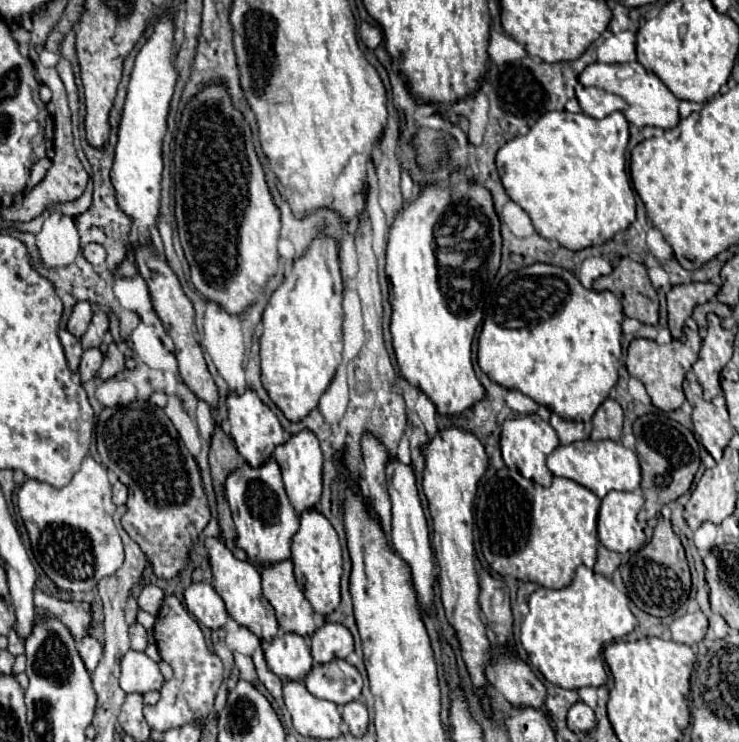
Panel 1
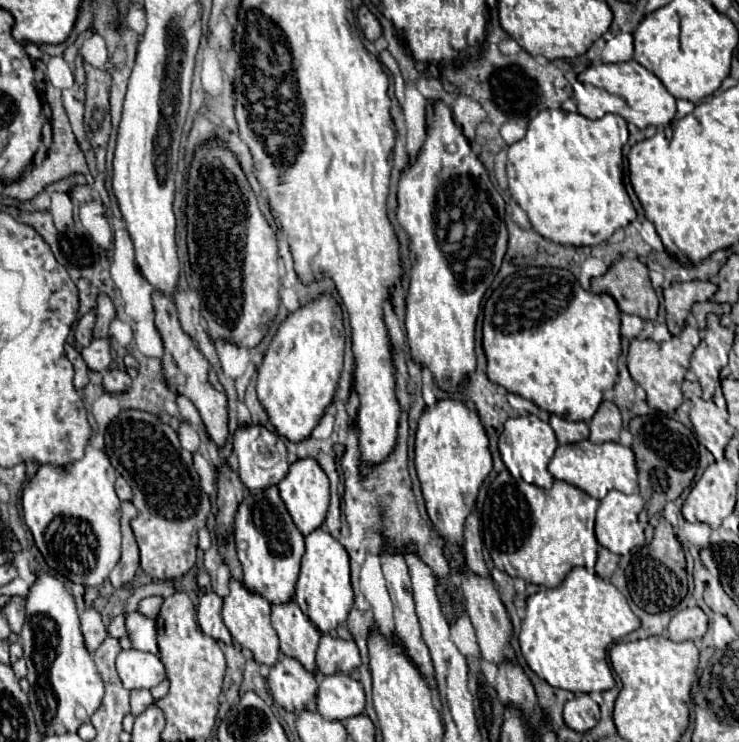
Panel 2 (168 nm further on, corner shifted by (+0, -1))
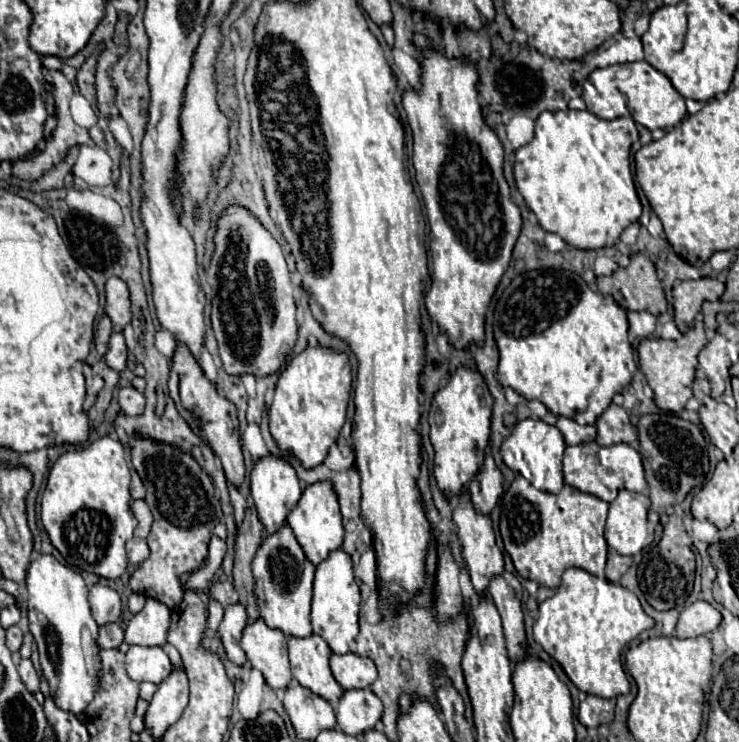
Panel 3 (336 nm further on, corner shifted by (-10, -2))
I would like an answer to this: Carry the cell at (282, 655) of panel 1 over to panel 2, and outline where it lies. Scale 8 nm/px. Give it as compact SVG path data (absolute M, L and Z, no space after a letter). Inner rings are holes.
M281 656L267 678L269 690L279 706L287 712L301 712L313 708L317 696L317 680L297 660Z

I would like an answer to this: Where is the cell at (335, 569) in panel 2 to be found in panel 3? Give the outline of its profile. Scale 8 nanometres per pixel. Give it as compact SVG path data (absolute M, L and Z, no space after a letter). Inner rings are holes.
M343 549L331 551L323 563L317 565L315 583L313 583L313 603L311 603L311 623L313 633L321 635L333 653L347 653L349 643L359 633L359 603L361 603L361 591L353 575L353 563L351 557Z

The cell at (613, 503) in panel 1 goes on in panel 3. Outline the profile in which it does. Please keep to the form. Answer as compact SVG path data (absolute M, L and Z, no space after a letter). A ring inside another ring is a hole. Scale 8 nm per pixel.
M619 491L617 499L609 503L605 539L621 555L637 555L649 545L647 511L651 501L643 493Z

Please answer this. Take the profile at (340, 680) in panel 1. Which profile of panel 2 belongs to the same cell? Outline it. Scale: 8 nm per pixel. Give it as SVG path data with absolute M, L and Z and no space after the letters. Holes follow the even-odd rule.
M345 674L325 676L317 690L317 712L325 720L343 722L365 712L363 686Z

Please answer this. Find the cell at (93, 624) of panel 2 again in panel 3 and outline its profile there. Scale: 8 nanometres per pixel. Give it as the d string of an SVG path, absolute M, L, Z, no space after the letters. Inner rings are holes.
M93 585L89 591L89 605L91 605L91 613L93 619L97 621L99 627L113 623L119 619L121 615L121 599L119 595L103 585Z

